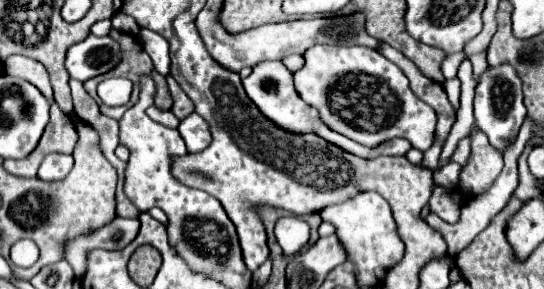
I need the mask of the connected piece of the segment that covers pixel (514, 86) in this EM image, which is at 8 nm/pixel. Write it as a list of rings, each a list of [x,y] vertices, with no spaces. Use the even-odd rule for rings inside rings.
[[[502,64],[498,68],[488,68],[476,86],[476,98],[474,98],[474,118],[476,126],[488,136],[490,144],[504,152],[518,136],[520,126],[526,118],[526,108],[522,104],[522,82],[512,66]]]

